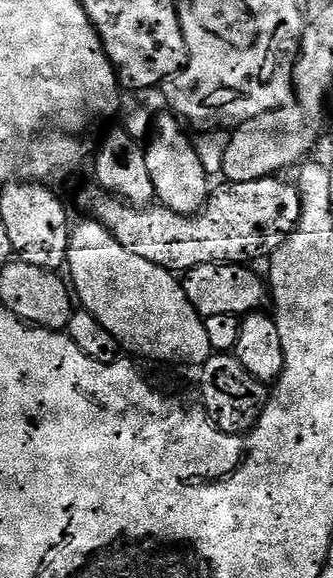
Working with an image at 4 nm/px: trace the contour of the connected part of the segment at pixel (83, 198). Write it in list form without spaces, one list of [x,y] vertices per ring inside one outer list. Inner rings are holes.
[[[274,175],[272,177],[264,177],[263,179],[251,179],[250,181],[230,181],[228,183],[221,183],[221,186],[214,188],[210,192],[208,201],[205,202],[205,206],[199,210],[196,215],[190,215],[184,217],[179,215],[175,211],[166,209],[164,205],[160,203],[150,204],[148,207],[138,207],[130,205],[121,200],[120,197],[114,197],[113,194],[108,193],[106,189],[100,187],[92,187],[93,189],[85,189],[77,197],[77,205],[82,209],[86,218],[98,221],[102,227],[108,233],[117,240],[117,242],[123,247],[127,247],[127,251],[131,251],[131,255],[139,255],[139,259],[147,259],[151,263],[155,263],[159,267],[168,269],[170,273],[174,275],[184,275],[189,272],[190,269],[199,267],[200,265],[243,265],[248,266],[250,263],[257,263],[253,261],[264,262],[266,259],[273,256],[274,251],[279,247],[283,247],[283,243],[289,236],[297,229],[297,225],[301,222],[301,196],[297,190],[296,184],[290,183],[289,185],[285,181],[280,181],[280,176]]]

